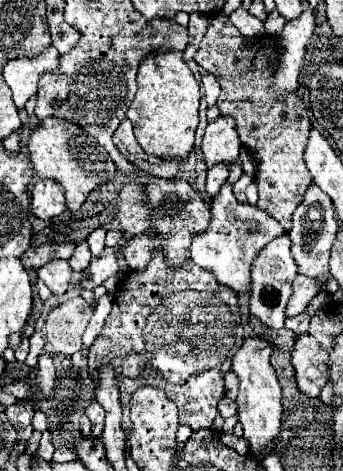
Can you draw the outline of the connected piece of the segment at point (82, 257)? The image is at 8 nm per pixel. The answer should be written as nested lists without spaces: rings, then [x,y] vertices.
[[[81,241],[73,253],[73,257],[69,259],[69,265],[75,273],[81,273],[83,269],[89,267],[89,261],[91,261],[91,251],[89,251],[89,245],[87,241]]]

